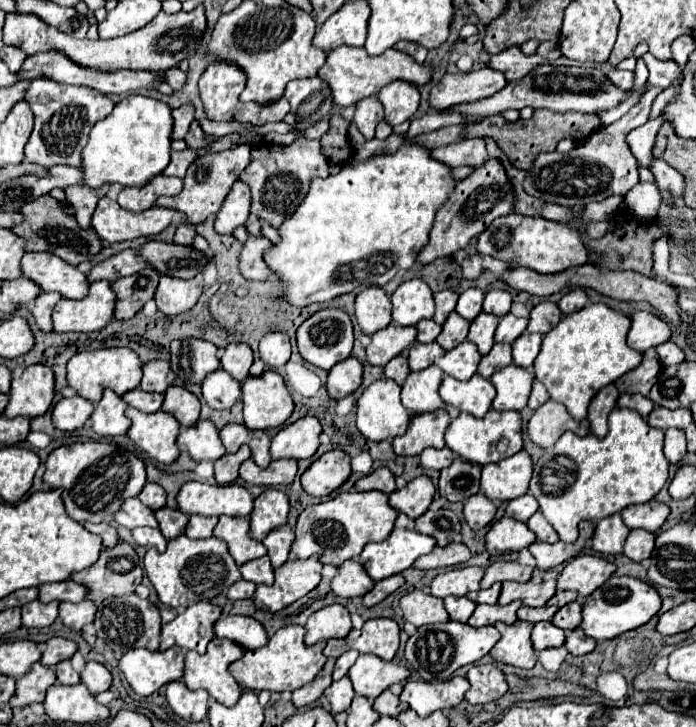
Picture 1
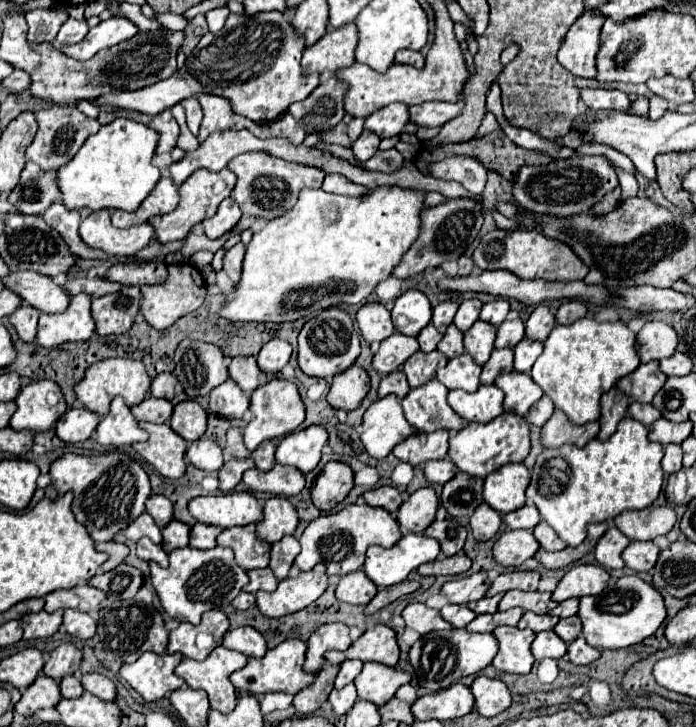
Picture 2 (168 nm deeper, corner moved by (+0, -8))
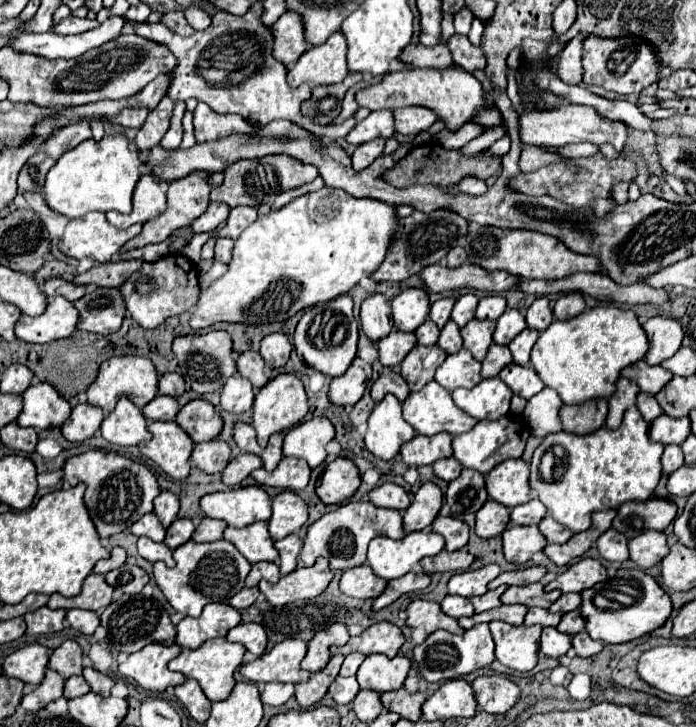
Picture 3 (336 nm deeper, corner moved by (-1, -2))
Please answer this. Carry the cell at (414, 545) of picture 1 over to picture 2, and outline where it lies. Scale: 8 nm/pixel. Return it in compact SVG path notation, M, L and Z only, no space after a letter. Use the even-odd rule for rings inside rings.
M406 533L394 547L370 547L366 553L364 573L380 587L400 583L418 565L434 561L440 553L440 543L426 535Z

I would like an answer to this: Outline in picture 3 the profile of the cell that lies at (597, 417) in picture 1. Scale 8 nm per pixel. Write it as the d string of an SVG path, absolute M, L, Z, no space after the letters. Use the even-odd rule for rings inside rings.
M619 379L617 381L617 391L613 393L613 397L609 399L609 415L607 415L607 421L605 425L609 429L617 429L621 419L623 419L623 413L635 405L635 399L637 399L637 393L639 393L639 387L637 383L633 383L631 379Z

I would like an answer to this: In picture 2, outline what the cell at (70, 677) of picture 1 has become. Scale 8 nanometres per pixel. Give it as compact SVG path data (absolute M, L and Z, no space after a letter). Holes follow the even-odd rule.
M74 675L64 677L64 679L60 681L60 689L62 689L62 697L64 697L64 699L76 699L76 697L80 697L80 695L84 693L82 683L80 683Z

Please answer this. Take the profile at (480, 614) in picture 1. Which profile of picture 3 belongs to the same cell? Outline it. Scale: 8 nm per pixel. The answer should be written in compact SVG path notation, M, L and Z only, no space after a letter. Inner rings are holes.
M501 605L501 607L495 607L491 611L475 613L471 617L461 617L459 625L463 629L471 629L473 625L491 623L491 621L505 621L505 623L511 623L511 625L521 625L525 613L527 613L525 605Z

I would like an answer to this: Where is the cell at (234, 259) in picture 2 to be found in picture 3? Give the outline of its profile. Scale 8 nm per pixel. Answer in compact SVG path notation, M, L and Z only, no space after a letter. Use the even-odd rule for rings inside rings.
M219 237L217 239L217 245L215 245L215 259L217 261L223 261L225 265L229 265L231 263L231 257L233 257L233 245L235 245L233 239Z

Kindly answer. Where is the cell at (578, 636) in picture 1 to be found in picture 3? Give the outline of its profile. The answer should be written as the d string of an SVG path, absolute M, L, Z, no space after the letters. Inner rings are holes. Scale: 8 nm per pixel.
M585 631L573 635L573 637L571 637L571 643L573 643L573 649L575 649L575 653L577 653L579 657L591 657L591 655L597 655L597 653L603 649L603 643L591 639Z

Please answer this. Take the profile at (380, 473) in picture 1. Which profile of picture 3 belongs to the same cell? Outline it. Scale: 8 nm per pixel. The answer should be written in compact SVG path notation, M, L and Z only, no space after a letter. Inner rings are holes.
M383 483L381 487L375 487L373 491L369 491L369 499L377 507L389 507L389 509L399 509L399 511L407 509L409 505L409 497L405 489L395 483Z

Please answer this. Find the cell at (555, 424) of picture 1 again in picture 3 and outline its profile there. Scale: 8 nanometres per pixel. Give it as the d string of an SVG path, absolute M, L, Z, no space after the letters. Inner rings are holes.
M595 399L583 405L563 405L559 411L559 419L563 431L573 435L589 435L605 425L607 417L607 401Z

